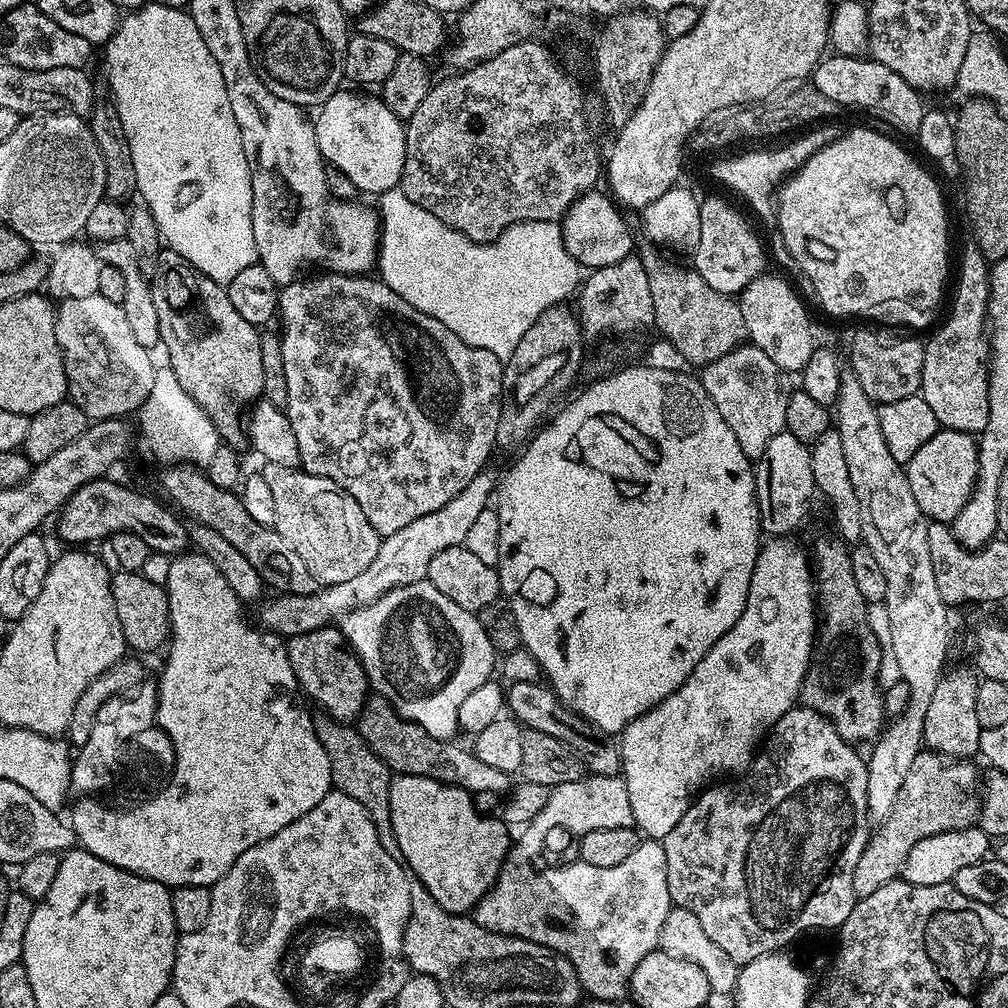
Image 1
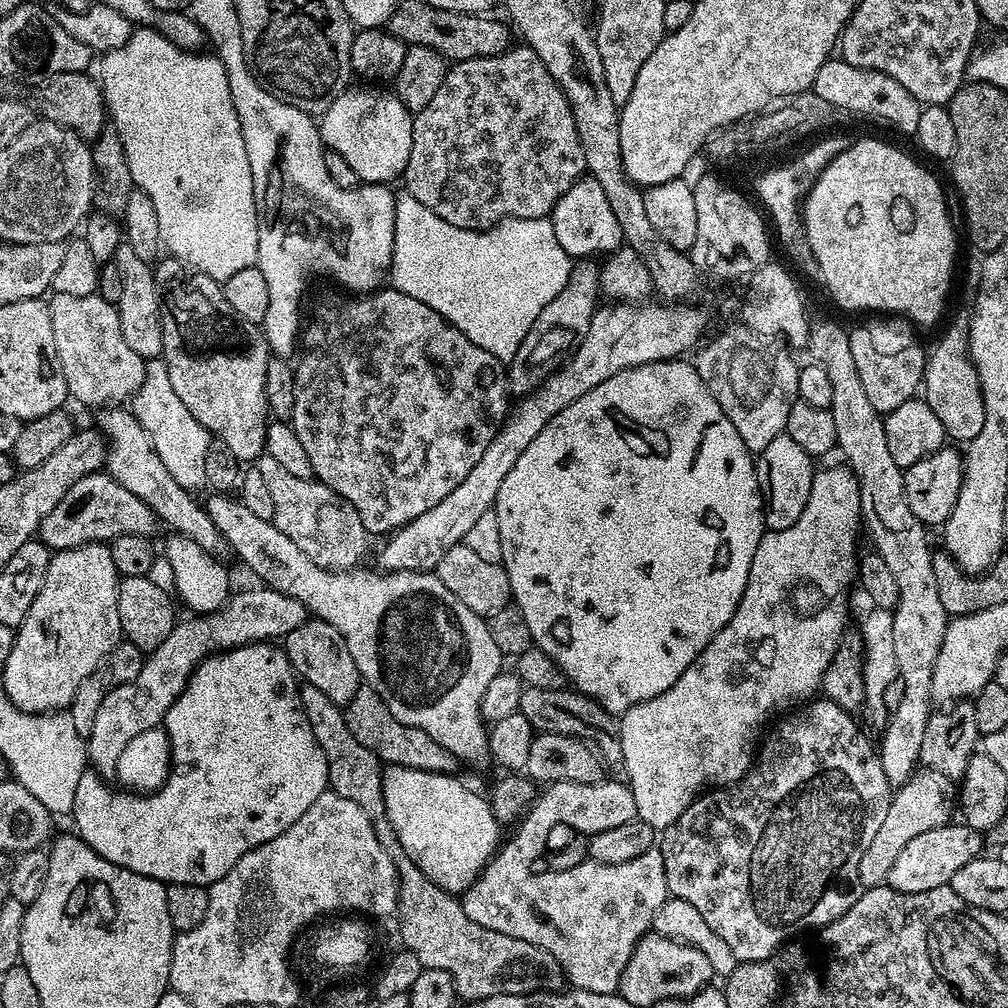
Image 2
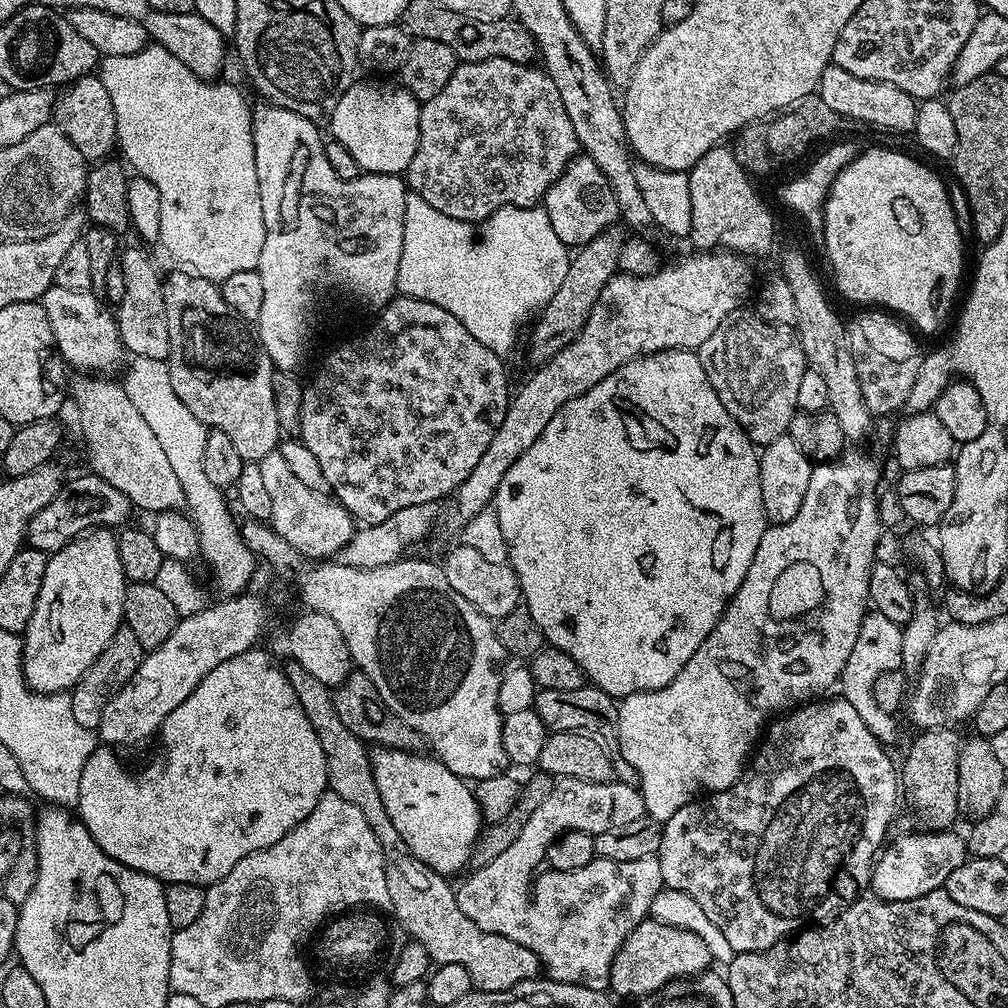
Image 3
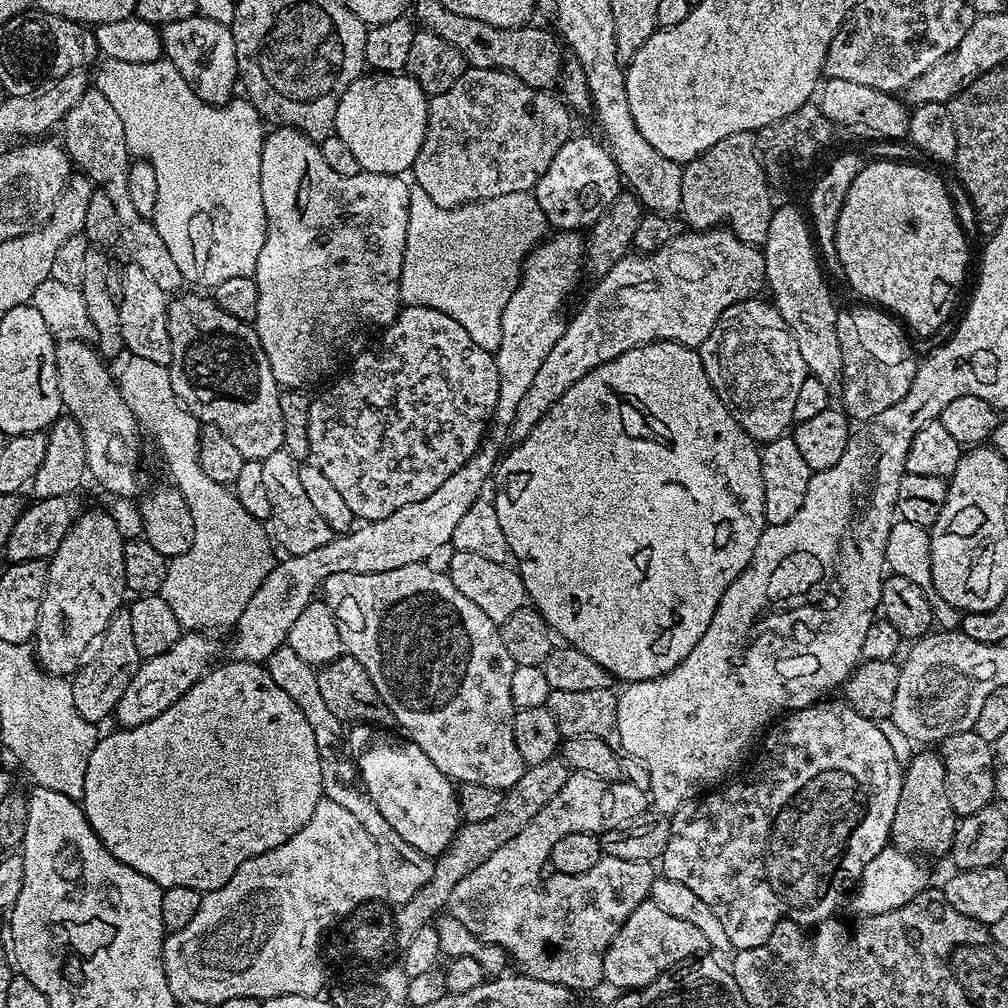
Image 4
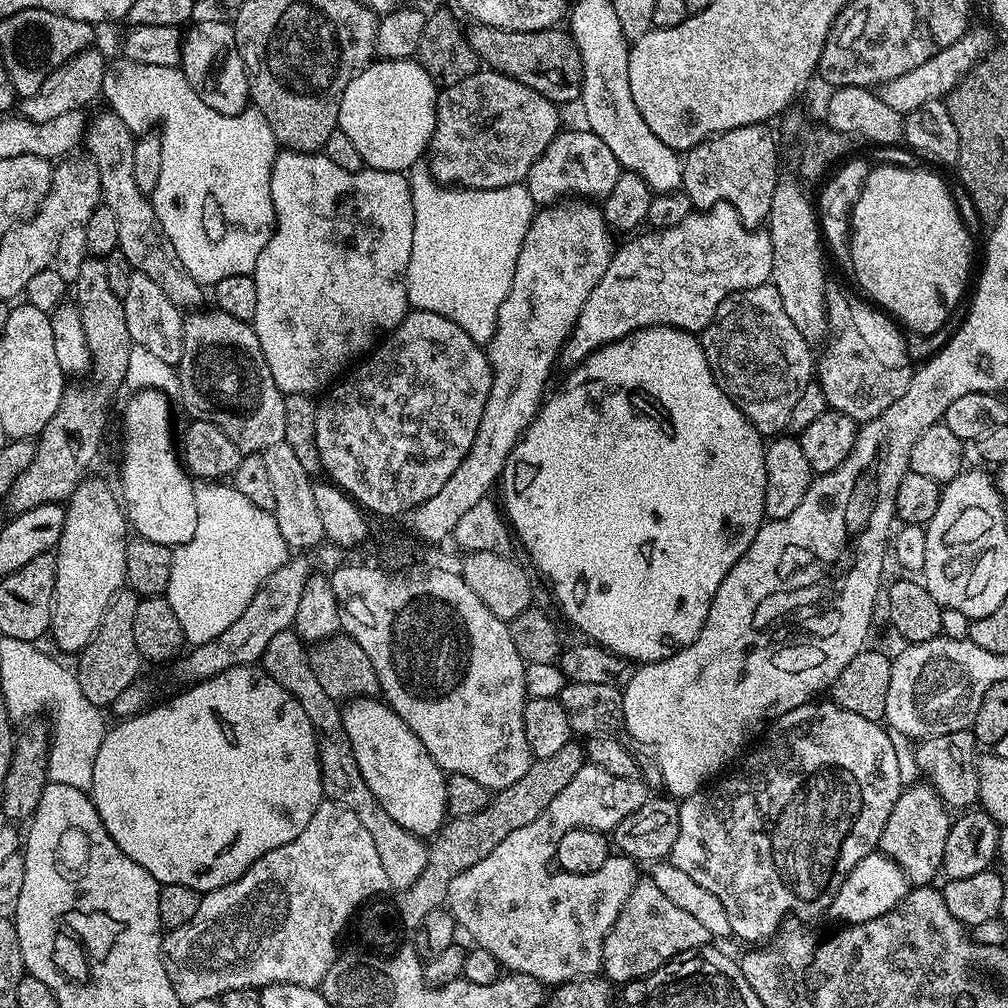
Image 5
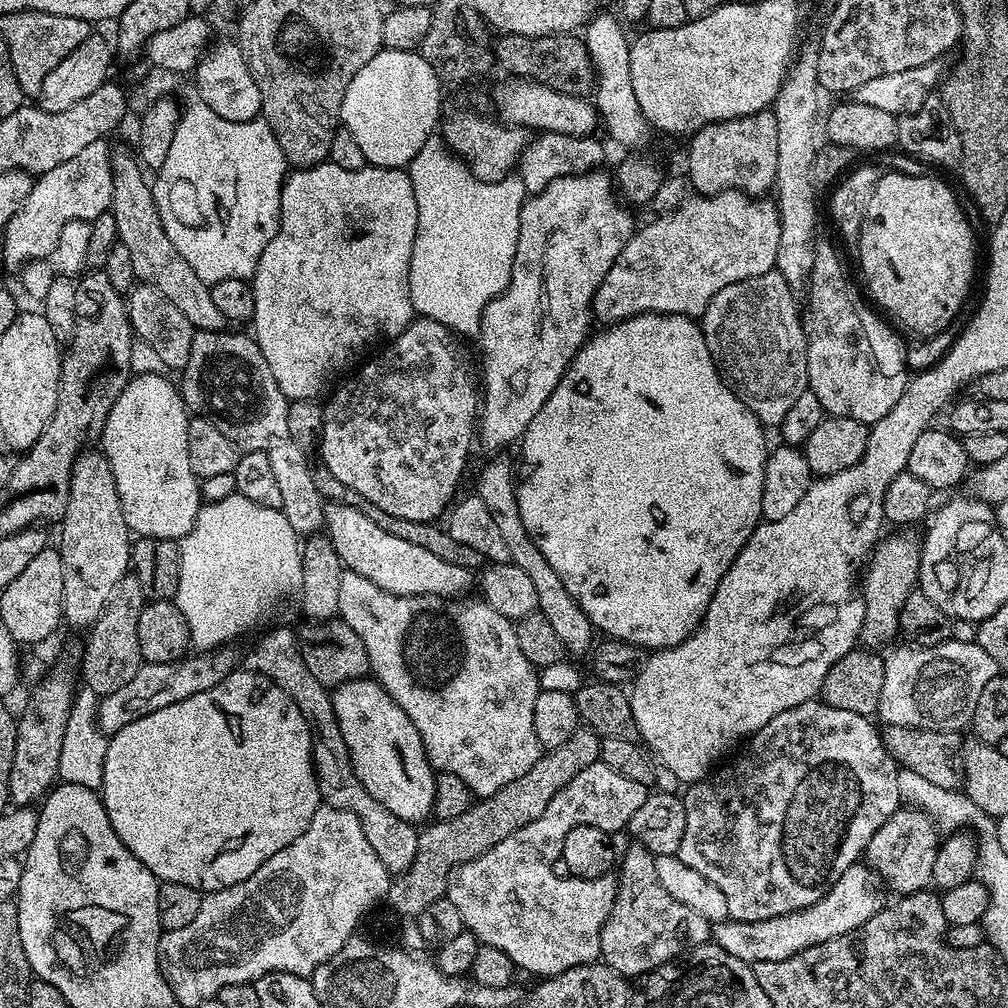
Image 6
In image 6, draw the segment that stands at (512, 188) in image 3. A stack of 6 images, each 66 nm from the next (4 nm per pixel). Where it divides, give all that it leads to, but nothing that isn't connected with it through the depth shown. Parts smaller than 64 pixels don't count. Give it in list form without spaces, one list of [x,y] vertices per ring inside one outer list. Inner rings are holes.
[[[456,104],[453,108],[445,107],[438,125],[442,139],[459,159],[467,164],[470,171],[480,180],[489,180],[495,184],[506,178],[519,165],[524,147],[529,144],[530,132],[527,128],[515,128],[513,124],[505,124],[495,115],[487,116],[476,108],[467,108],[464,104]]]

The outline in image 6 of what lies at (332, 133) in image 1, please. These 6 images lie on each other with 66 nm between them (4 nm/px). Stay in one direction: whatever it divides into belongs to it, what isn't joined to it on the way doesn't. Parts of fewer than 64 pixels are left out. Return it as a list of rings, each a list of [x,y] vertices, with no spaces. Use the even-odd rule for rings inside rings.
[[[381,48],[354,79],[350,86],[346,86],[346,94],[342,98],[342,110],[340,122],[343,128],[350,130],[362,149],[365,161],[374,168],[403,168],[426,146],[426,142],[433,139],[438,125],[442,119],[442,103],[440,104],[440,87],[442,81],[436,75],[434,66],[426,62],[426,58],[419,51],[394,50],[393,48]]]

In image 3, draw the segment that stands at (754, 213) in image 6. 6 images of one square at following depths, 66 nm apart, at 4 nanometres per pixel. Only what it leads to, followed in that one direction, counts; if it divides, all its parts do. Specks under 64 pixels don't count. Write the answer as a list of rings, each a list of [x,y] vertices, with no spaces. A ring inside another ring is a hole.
[[[692,250],[689,256],[680,256],[673,264],[657,267],[645,276],[617,274],[606,282],[590,318],[579,334],[558,354],[535,369],[536,373],[511,393],[506,418],[490,438],[486,454],[478,458],[478,466],[470,470],[466,482],[454,493],[456,512],[461,521],[474,518],[478,510],[495,501],[498,482],[534,446],[538,434],[546,430],[546,422],[578,394],[586,394],[606,374],[618,370],[626,362],[649,352],[686,348],[698,350],[730,313],[737,311],[748,295],[753,295],[752,268],[747,259],[727,250]]]

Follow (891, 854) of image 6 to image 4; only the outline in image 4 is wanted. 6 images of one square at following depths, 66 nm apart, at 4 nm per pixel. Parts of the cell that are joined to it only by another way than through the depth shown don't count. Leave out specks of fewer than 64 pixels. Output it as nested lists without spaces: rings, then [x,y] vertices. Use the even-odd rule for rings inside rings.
[[[936,750],[917,751],[903,769],[902,794],[898,794],[890,840],[902,852],[947,857],[952,851],[958,817],[954,806],[950,806],[944,757],[939,751],[932,751]]]

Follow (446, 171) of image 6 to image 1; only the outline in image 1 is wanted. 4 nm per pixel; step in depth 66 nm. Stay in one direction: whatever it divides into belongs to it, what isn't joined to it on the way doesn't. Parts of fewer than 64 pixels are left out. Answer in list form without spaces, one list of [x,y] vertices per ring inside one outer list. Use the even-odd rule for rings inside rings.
[[[398,186],[379,193],[378,200],[380,200],[380,204],[378,203],[380,218],[379,279],[383,280],[386,286],[390,286],[390,290],[394,290],[394,294],[398,294],[398,298],[406,298],[406,302],[410,302],[410,306],[414,306],[414,310],[422,310],[422,314],[430,314],[430,318],[438,318],[438,322],[442,322],[442,326],[446,326],[446,330],[454,330],[454,334],[458,334],[458,338],[462,338],[462,342],[466,342],[470,346],[478,346],[482,350],[490,350],[490,354],[494,354],[501,362],[508,360],[510,354],[514,354],[514,346],[518,346],[518,342],[522,342],[522,334],[526,334],[526,330],[530,330],[530,326],[534,326],[534,322],[538,322],[538,318],[547,308],[565,303],[569,299],[567,296],[571,297],[581,283],[582,269],[576,259],[566,250],[562,230],[555,220],[515,224],[507,228],[496,240],[491,240],[488,244],[479,244],[466,238],[458,230],[446,226],[446,222],[442,222],[442,218],[434,218],[434,214],[430,214],[430,210],[422,210],[422,206],[410,202],[410,198],[406,198],[406,194]]]

